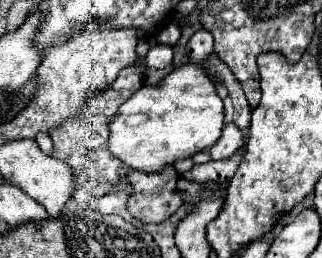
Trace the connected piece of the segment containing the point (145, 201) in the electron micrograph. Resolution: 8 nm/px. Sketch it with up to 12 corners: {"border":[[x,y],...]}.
{"border":[[132,170],[128,208],[142,224],[160,224],[182,204],[178,172]]}

